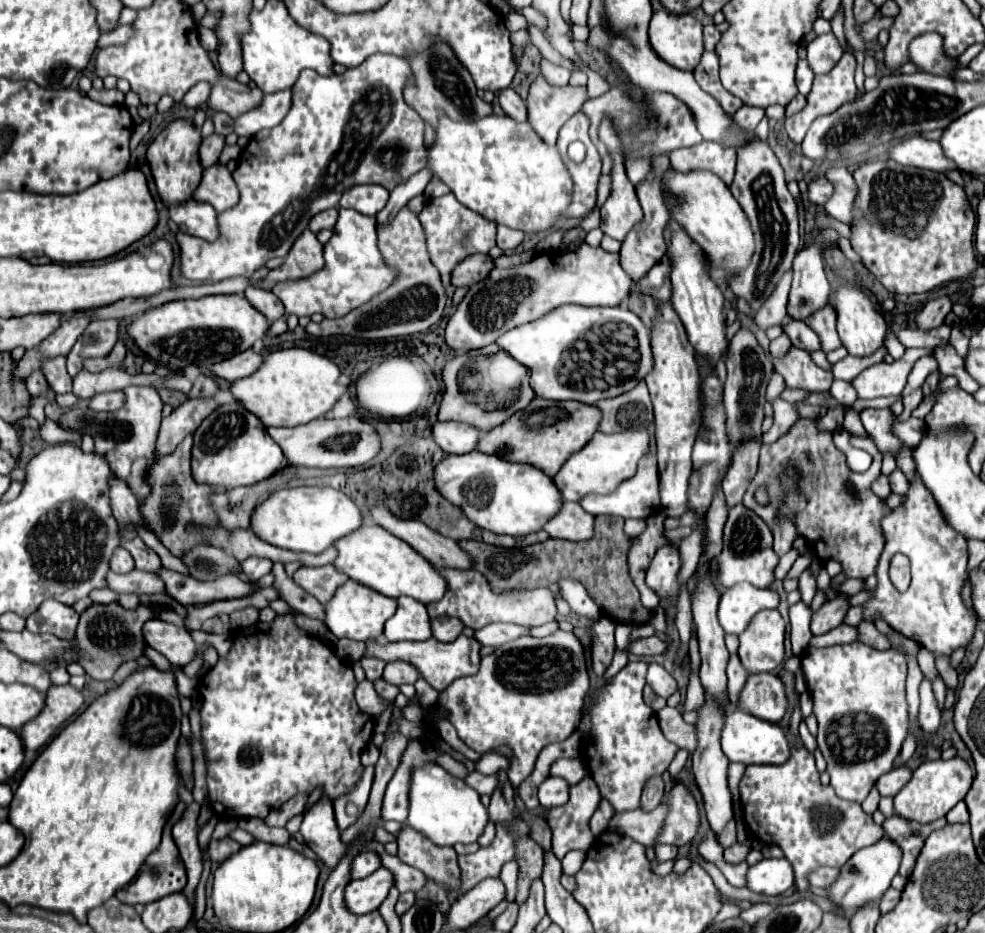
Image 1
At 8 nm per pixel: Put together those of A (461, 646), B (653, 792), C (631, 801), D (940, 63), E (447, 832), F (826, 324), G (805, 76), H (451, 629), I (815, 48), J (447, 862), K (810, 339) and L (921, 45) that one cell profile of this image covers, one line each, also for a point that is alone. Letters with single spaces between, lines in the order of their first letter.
A
B
C
D L
E
F
G
H
I
J
K

